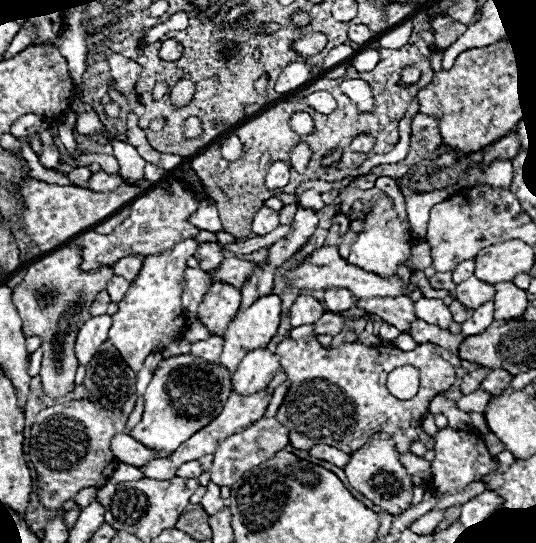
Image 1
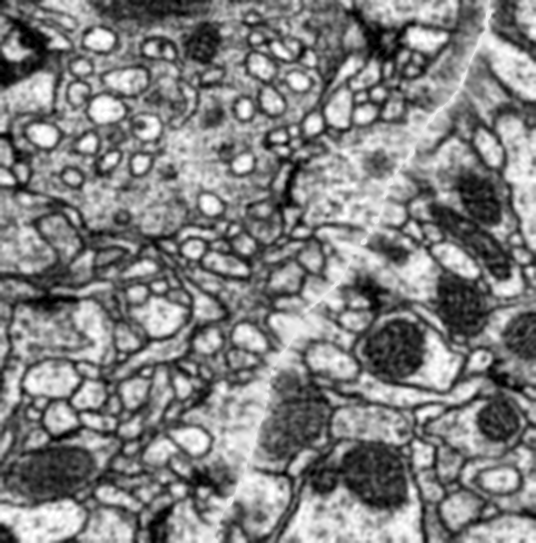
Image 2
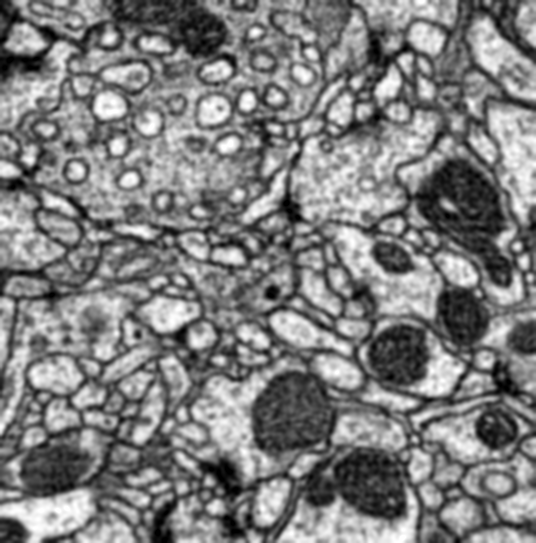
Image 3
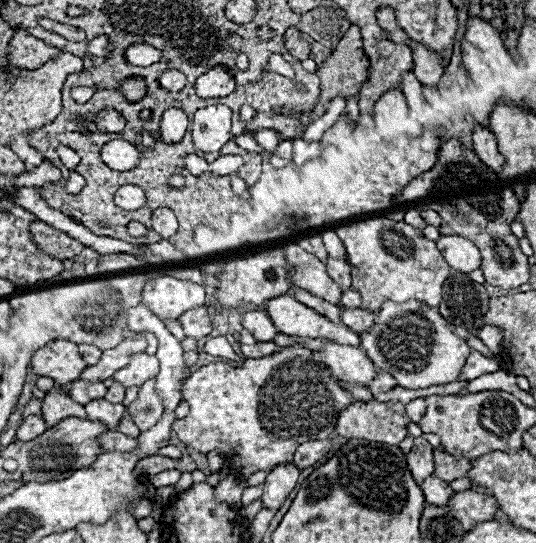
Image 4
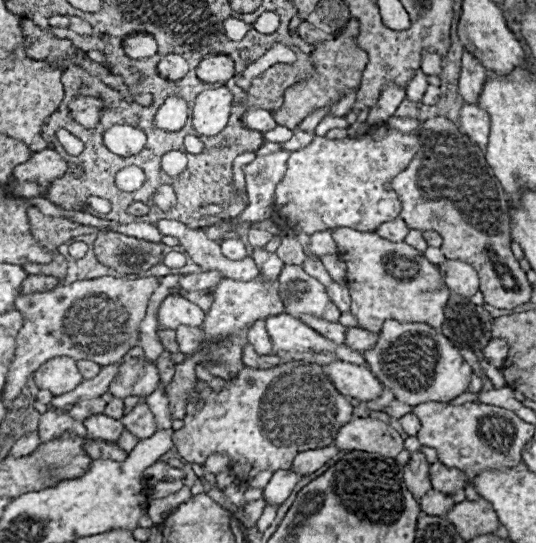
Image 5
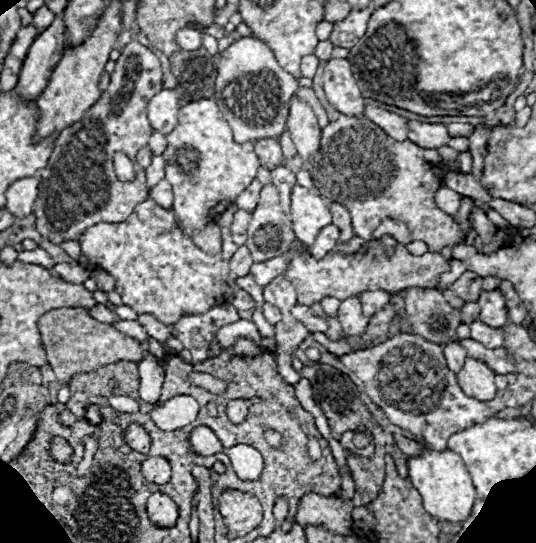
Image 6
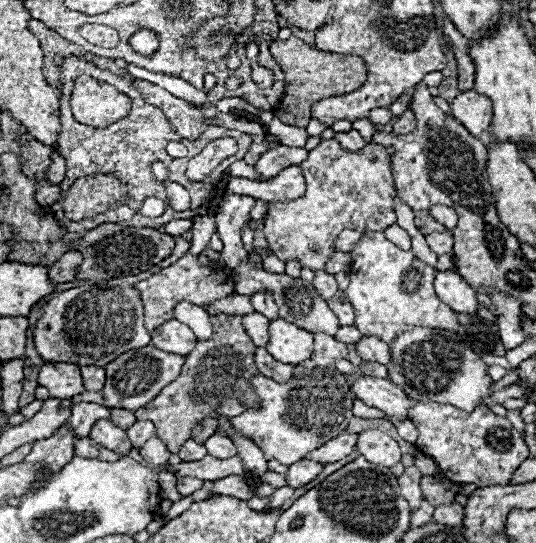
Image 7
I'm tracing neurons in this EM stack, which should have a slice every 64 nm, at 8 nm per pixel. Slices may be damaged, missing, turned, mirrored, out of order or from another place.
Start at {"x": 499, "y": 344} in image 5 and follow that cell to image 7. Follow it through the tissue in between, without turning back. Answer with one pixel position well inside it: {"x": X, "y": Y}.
{"x": 509, "y": 309}

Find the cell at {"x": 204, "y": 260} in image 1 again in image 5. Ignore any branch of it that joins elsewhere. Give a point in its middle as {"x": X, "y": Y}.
{"x": 313, "y": 267}

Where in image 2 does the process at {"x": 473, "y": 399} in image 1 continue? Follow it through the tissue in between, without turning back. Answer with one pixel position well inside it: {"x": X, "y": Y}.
{"x": 149, "y": 492}

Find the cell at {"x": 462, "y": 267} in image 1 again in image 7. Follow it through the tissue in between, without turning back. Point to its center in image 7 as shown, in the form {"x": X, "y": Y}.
{"x": 94, "y": 377}

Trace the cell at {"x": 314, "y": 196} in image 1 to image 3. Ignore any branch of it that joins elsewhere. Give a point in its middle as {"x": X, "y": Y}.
{"x": 196, "y": 244}

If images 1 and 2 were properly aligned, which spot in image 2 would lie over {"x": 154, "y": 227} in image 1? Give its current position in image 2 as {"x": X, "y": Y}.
{"x": 346, "y": 196}

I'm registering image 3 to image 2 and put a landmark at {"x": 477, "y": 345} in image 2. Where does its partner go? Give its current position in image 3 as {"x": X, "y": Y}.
{"x": 475, "y": 350}

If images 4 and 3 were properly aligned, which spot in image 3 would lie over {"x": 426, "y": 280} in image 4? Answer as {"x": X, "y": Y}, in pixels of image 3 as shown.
{"x": 426, "y": 298}

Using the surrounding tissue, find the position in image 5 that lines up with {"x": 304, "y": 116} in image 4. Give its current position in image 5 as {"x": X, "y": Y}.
{"x": 305, "y": 101}

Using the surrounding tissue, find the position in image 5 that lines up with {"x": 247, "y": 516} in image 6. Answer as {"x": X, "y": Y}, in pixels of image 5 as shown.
{"x": 83, "y": 110}

